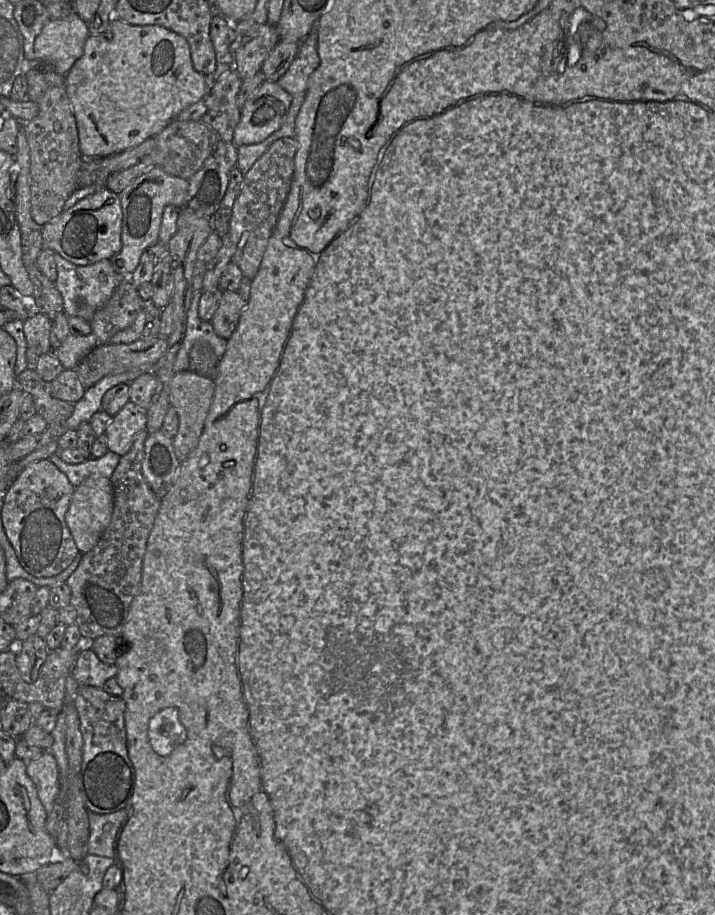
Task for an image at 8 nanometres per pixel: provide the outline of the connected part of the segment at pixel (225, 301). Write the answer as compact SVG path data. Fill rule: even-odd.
M238 291L222 292L217 309L210 321L216 335L225 340L232 336L246 303Z

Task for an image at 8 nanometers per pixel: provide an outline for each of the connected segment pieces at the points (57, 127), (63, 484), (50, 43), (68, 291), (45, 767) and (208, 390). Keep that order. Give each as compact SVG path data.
M65 86L52 87L37 101L38 114L24 123L24 131L30 149L30 194L31 216L37 227L56 219L63 211L67 199L78 189L77 178L80 172L83 155L80 151L78 129L73 108Z
M44 459L26 466L3 494L3 528L21 566L35 577L60 574L79 553L65 520L74 489L67 476Z
M72 4L72 7L73 11L68 17L49 20L45 24L41 33L36 37L34 42L34 55L36 61L28 63L49 63L55 68L57 73L66 77L67 73L70 71L75 62L82 57L86 40L90 34L87 28L87 23L78 16L74 9L74 4Z
M55 252L54 261L57 270L54 284L63 298L63 312L67 317L80 317L87 322L91 322L95 312L108 302L115 288L124 279L129 279L116 273L109 259L88 266L78 266Z
M44 750L38 759L27 762L26 771L35 784L38 797L48 815L59 793L59 769L56 759L49 750Z
M190 370L175 373L171 378L169 384L169 402L170 407L176 410L179 420L178 431L173 438L173 448L179 462L185 461L197 447L214 391L214 379L200 376Z

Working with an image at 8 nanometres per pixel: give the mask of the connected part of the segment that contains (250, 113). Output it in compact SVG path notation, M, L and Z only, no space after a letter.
M264 81L241 109L241 118L234 130L232 142L239 147L244 144L257 144L265 140L281 127L291 100L291 95L277 82Z

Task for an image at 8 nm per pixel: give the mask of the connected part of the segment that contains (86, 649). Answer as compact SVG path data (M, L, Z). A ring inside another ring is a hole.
M83 642L71 670L71 675L80 686L103 688L106 681L116 678L117 674L116 664L105 664L91 649L91 643Z

